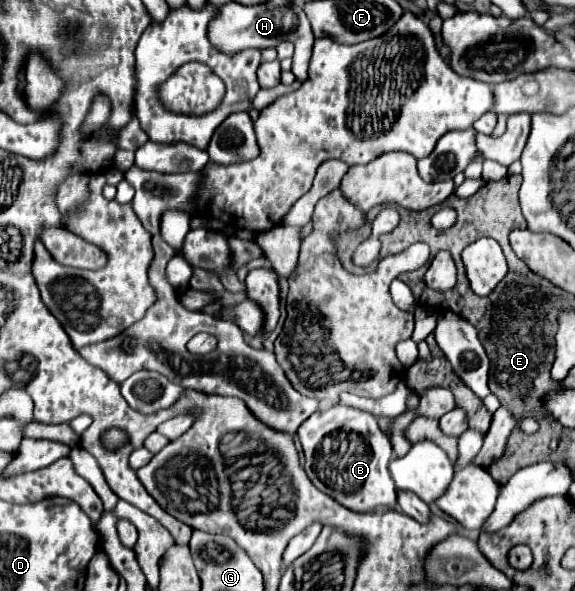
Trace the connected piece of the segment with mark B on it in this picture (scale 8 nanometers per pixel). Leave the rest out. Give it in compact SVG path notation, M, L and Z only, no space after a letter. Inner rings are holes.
M332 405L328 409L314 411L298 429L298 437L306 455L306 475L310 481L326 495L336 499L338 503L346 505L358 513L370 513L378 507L394 507L396 505L396 485L390 477L388 463L392 457L392 443L390 437L380 431L378 421L372 413L348 407L348 405Z

